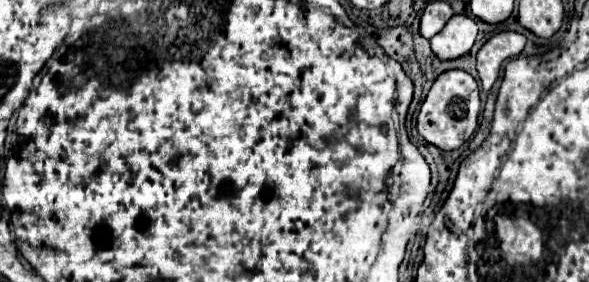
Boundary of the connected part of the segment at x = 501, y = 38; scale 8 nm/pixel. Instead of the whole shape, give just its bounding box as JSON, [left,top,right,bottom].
[476,31,526,91]

